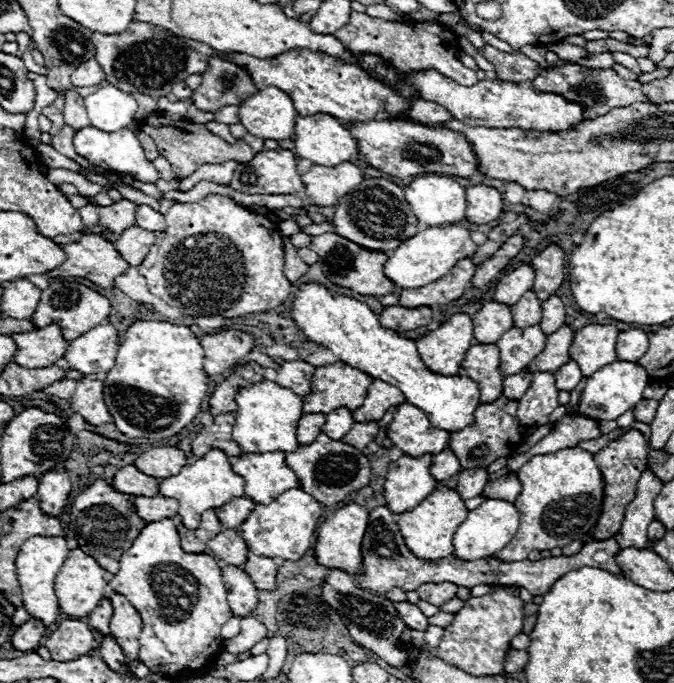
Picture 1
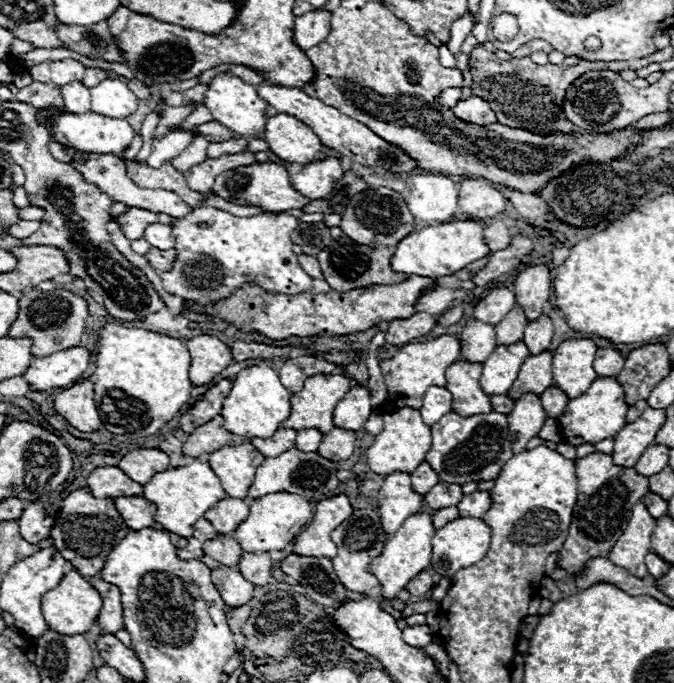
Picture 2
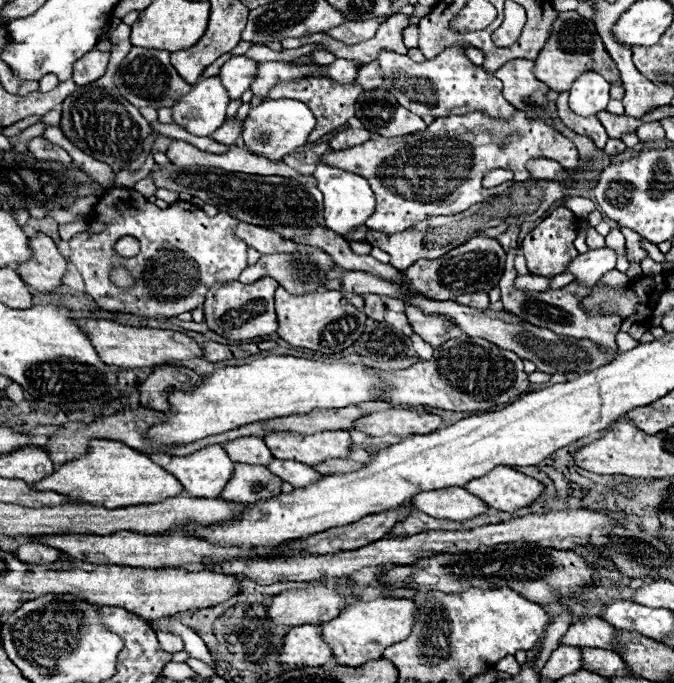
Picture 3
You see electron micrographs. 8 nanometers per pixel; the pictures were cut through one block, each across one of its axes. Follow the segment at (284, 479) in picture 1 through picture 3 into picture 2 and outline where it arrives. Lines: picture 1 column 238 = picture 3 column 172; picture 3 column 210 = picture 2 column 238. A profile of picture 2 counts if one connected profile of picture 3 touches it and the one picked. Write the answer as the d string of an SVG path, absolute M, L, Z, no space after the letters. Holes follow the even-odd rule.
M252 444L222 446L220 450L214 450L206 456L206 462L220 478L224 492L232 498L244 498L262 460L264 456L256 452Z

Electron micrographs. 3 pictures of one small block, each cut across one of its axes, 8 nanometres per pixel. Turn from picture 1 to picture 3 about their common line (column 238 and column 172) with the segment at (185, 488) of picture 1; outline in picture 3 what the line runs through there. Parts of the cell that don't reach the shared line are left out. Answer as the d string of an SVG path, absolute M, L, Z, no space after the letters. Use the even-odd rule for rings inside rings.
M90 440L88 454L64 462L54 474L32 484L36 490L52 490L66 496L70 502L84 502L94 506L136 506L140 502L162 502L164 498L178 496L182 492L180 482L154 464L146 454L128 448L114 440Z

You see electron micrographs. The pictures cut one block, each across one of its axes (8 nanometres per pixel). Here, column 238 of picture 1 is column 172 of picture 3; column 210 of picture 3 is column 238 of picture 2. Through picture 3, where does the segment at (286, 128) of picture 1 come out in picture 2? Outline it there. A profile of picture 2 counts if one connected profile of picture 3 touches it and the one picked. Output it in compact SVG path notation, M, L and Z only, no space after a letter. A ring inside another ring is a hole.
M228 72L218 74L208 82L208 90L204 92L204 106L210 110L216 122L240 136L254 136L256 132L262 132L268 120L268 104L258 96L256 88Z

